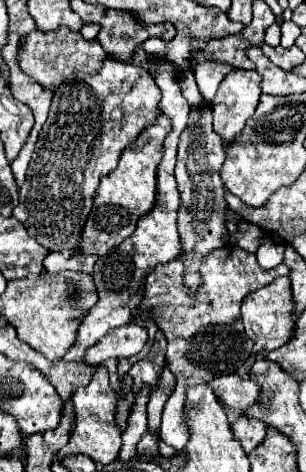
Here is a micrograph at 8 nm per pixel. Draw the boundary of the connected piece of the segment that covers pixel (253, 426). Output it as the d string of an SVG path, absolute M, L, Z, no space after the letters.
M239 417L235 423L231 423L231 431L233 431L233 437L241 443L243 451L249 453L251 449L255 449L263 437L265 437L265 429L267 425L263 421L257 421L253 417Z

